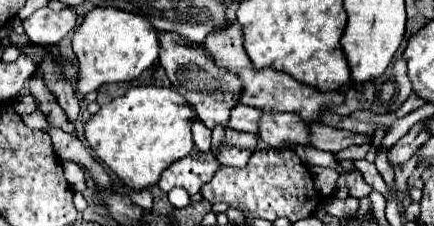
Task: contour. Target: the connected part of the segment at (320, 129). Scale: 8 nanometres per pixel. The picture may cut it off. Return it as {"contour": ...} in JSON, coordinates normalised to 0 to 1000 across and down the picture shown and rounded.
{"contour":[[[717,553],[712,571],[721,571],[721,650],[763,668],[763,677],[776,677],[809,642],[859,633],[859,597],[832,597],[832,588],[790,580],[790,571],[772,571],[753,553]]]}

